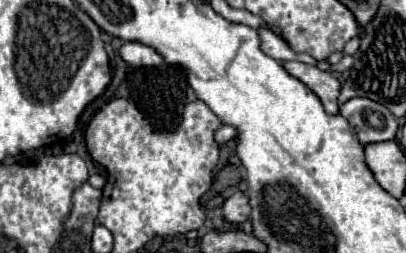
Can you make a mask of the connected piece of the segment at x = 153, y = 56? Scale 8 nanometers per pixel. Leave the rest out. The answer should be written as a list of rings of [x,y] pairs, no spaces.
[[[125,42],[119,48],[119,56],[131,66],[131,68],[143,68],[143,66],[161,66],[163,58],[149,46],[143,46],[139,42]]]

